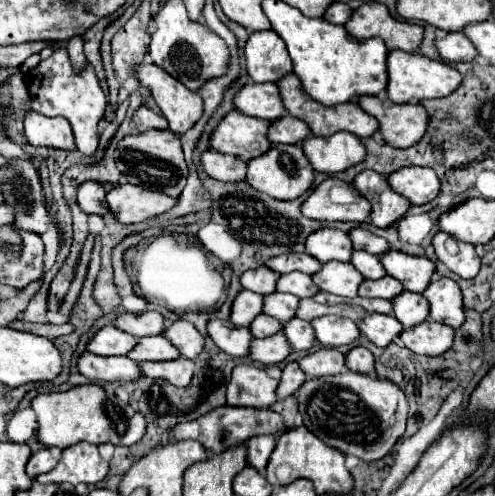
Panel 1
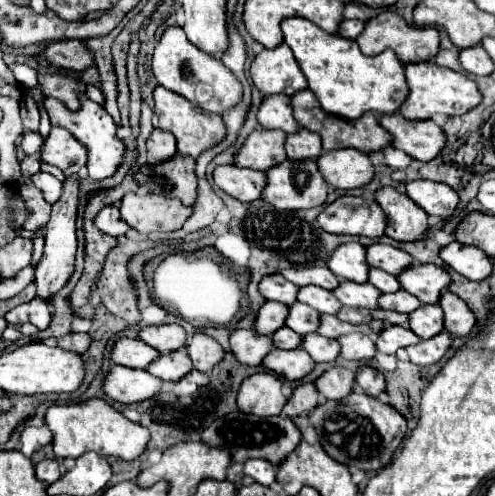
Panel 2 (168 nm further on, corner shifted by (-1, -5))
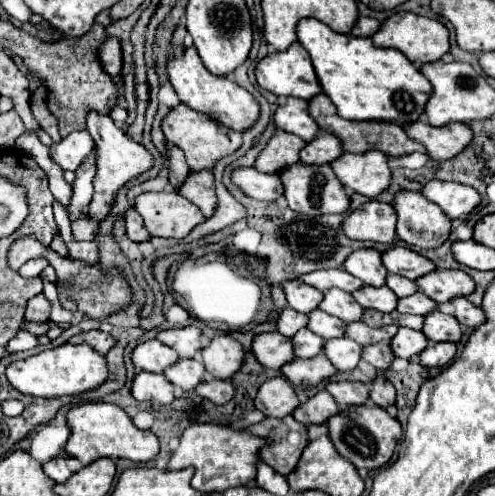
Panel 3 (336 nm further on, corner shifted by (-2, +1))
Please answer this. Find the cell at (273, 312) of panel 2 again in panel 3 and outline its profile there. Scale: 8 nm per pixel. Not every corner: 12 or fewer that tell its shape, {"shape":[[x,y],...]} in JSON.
{"shape":[[290,307],[276,317],[276,331],[292,337],[306,327],[306,315]]}

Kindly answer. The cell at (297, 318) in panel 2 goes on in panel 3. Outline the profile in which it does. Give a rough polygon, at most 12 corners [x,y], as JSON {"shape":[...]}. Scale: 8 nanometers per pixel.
{"shape":[[314,309],[308,313],[312,333],[342,337],[344,321]]}

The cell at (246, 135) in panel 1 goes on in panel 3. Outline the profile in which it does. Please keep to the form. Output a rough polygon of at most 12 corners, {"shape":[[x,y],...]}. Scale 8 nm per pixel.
{"shape":[[282,129],[268,139],[254,167],[278,173],[298,161],[304,139]]}

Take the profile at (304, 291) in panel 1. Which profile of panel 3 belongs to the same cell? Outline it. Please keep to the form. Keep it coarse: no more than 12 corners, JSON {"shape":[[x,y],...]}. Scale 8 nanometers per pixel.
{"shape":[[336,287],[324,293],[318,307],[350,323],[364,309],[350,293]]}

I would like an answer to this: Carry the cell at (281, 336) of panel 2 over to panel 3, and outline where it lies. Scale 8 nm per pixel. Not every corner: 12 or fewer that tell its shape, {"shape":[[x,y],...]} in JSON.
{"shape":[[308,329],[292,337],[296,357],[320,355],[324,339]]}

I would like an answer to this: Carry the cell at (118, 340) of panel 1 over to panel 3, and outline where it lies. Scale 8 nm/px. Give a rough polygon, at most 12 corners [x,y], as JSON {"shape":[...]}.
{"shape":[[158,339],[140,343],[132,363],[162,373],[178,353]]}

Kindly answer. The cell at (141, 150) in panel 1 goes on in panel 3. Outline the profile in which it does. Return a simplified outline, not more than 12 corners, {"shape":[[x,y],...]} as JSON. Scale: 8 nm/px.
{"shape":[[190,171],[176,193],[192,201],[204,217],[214,213],[212,171]]}

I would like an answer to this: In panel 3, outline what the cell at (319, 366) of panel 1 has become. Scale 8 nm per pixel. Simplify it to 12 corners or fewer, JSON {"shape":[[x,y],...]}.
{"shape":[[328,381],[342,409],[366,403],[370,387],[360,381]]}

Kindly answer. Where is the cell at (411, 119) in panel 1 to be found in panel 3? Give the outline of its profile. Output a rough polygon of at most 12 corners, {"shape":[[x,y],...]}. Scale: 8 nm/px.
{"shape":[[406,123],[410,139],[434,161],[454,157],[472,141],[470,127]]}

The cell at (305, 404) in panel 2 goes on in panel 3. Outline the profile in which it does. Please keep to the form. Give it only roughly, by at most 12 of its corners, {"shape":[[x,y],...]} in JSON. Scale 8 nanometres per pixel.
{"shape":[[320,391],[292,415],[302,425],[340,413],[334,397]]}

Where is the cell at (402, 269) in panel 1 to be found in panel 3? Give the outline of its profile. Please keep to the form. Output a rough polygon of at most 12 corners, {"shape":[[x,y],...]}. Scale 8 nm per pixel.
{"shape":[[434,269],[416,279],[432,301],[446,303],[474,291],[458,269]]}

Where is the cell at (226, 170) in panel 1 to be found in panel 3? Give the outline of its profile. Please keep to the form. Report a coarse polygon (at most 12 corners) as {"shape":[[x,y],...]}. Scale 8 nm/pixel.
{"shape":[[254,167],[232,171],[232,183],[256,201],[276,201],[282,183],[276,173]]}

